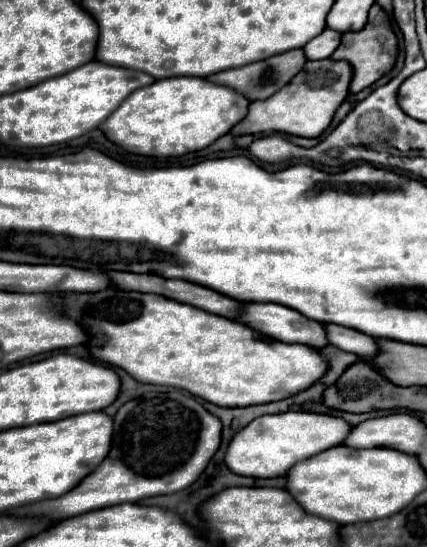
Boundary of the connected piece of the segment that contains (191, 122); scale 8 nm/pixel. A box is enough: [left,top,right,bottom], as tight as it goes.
[100,76,248,156]

